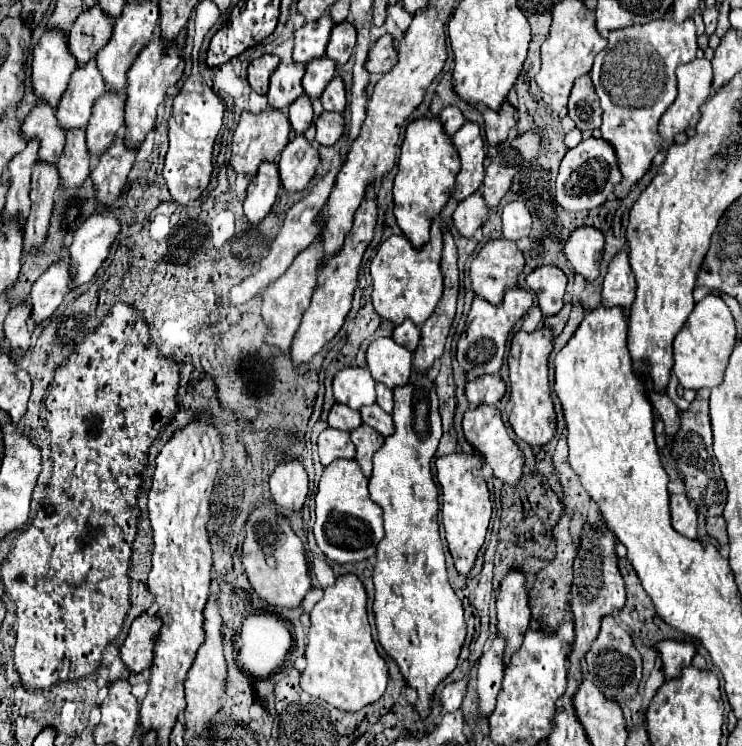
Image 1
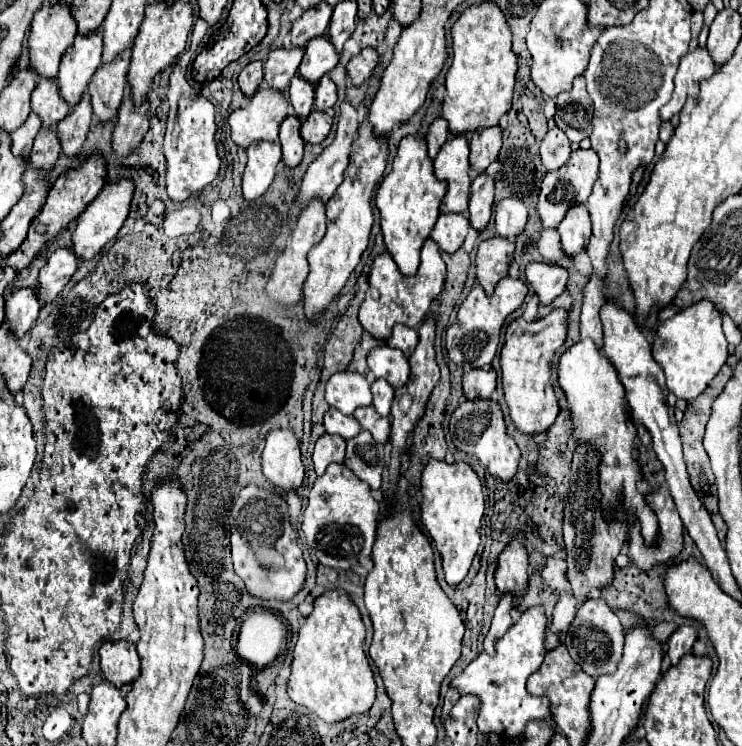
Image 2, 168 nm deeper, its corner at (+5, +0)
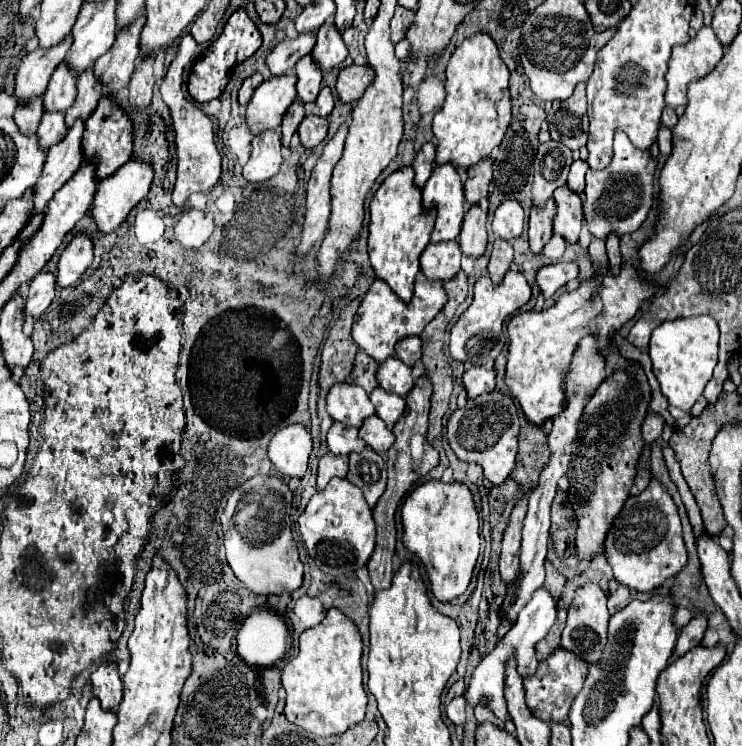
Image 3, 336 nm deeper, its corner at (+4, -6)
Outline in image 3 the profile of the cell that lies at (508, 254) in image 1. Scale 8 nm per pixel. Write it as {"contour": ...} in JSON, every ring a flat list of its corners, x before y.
{"contour":[[497,238,493,242,493,252,491,252,491,258,489,258,489,276,493,282,501,282,505,272,509,270,513,262,513,248,507,240,501,240]]}

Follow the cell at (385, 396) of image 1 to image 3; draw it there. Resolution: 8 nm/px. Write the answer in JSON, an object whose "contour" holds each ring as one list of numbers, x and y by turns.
{"contour":[[379,386,369,394,369,398,375,404,377,414,381,416,381,420,387,424,387,428,393,428,393,424,397,422,397,418,405,410,405,400,397,394,389,394,389,392,381,390]]}

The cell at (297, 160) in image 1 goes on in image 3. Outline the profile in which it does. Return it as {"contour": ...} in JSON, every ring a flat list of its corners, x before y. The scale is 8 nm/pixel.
{"contour":[[295,100,289,110,285,112,285,118,283,118,283,124,281,124,281,132,283,132,283,146,289,146,289,140,291,136,295,134,297,126,301,124,301,120,305,118,305,106,301,100]]}

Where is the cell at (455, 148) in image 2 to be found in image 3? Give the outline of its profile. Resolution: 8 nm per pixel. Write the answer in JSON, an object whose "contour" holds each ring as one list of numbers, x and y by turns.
{"contour":[[451,164,435,166,423,188,423,208,437,210,431,242,449,242,459,238,465,216,465,198,459,172]]}

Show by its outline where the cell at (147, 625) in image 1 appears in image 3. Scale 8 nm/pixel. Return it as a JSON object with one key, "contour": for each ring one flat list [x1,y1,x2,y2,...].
{"contour":[[101,664,93,674,91,674,91,692,95,698,99,698,101,708,105,710,115,710,121,702,123,694,123,682,117,672,117,664]]}

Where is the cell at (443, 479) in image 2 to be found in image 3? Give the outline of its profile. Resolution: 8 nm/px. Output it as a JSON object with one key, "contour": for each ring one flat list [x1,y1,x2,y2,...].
{"contour":[[439,480,417,486,405,498,401,508,401,524,403,544,425,566,433,596,439,602,451,602,453,598,461,596,471,582,481,542,479,516,469,488,459,482,443,484]]}

